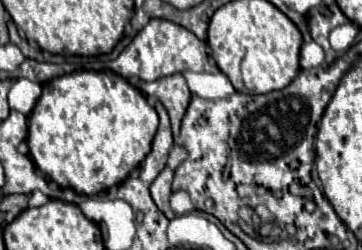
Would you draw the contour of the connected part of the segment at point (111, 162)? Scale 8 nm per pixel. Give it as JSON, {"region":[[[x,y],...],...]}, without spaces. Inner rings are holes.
{"region":[[[82,71],[82,73],[70,73],[70,75],[62,75],[50,83],[46,83],[42,87],[42,95],[34,107],[34,111],[30,113],[30,119],[28,119],[28,147],[30,147],[30,157],[32,161],[36,163],[36,167],[48,177],[52,179],[54,183],[62,185],[62,187],[72,187],[76,193],[84,193],[84,195],[98,195],[106,189],[110,189],[112,185],[118,185],[122,179],[126,179],[130,175],[130,171],[134,171],[142,161],[144,157],[150,153],[150,143],[154,139],[154,133],[158,129],[158,113],[154,107],[148,105],[146,97],[136,89],[132,87],[126,79],[118,77],[118,75],[108,75],[108,73],[96,73],[96,71]]]}

